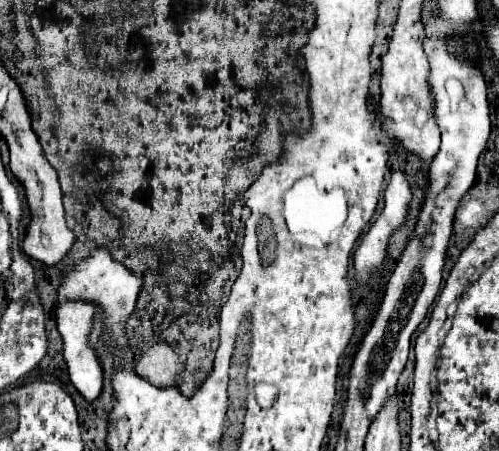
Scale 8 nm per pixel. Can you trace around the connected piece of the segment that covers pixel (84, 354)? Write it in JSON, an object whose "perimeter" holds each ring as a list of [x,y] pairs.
{"perimeter":[[[62,297],[56,303],[56,321],[58,321],[58,331],[62,335],[62,341],[64,341],[64,359],[68,365],[70,381],[90,401],[96,399],[102,391],[102,369],[100,369],[100,363],[96,361],[94,347],[90,345],[92,317],[94,317],[94,305],[90,305],[90,303],[66,301]]]}

